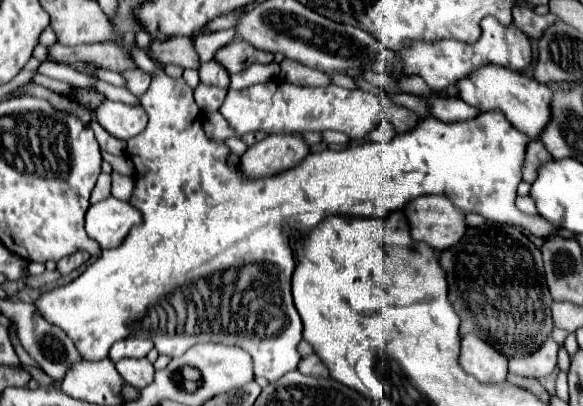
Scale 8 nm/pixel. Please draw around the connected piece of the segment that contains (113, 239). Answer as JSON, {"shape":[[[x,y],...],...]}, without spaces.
{"shape":[[[105,198],[89,206],[85,216],[87,234],[101,246],[101,250],[117,248],[127,232],[141,222],[141,214],[129,202]]]}

